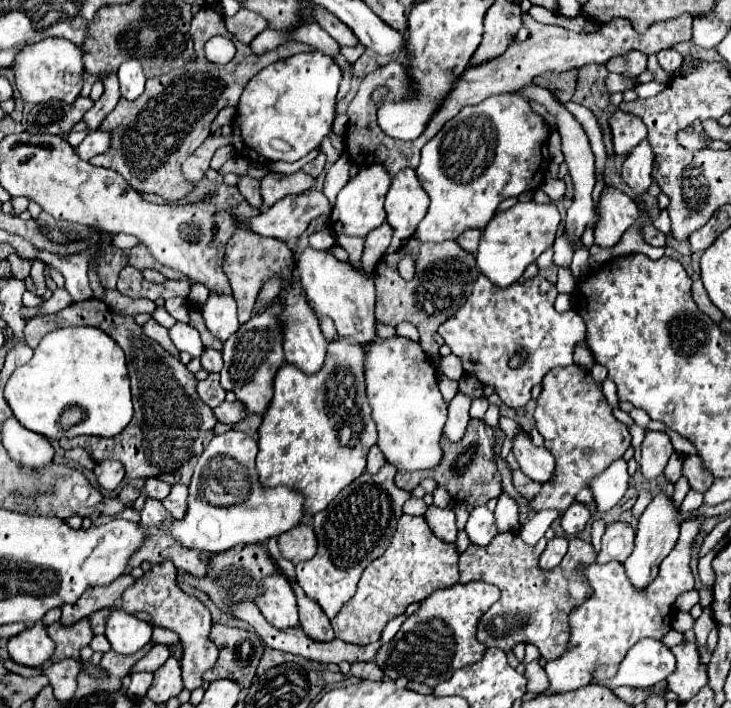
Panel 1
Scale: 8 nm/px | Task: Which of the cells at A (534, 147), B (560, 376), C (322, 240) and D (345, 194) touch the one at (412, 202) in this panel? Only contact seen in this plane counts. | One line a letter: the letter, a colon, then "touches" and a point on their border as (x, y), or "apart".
A: touches (426, 194)
B: apart
C: apart
D: touches (385, 199)

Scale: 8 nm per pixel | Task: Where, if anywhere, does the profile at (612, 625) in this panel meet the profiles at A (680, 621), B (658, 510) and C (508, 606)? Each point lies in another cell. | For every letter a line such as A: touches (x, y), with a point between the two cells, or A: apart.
A: touches (672, 619)
B: touches (658, 567)
C: touches (575, 606)

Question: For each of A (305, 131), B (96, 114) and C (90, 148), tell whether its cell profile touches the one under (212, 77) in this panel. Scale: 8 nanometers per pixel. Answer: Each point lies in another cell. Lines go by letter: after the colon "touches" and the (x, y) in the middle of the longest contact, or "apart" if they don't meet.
A: touches (266, 66)
B: touches (110, 111)
C: touches (108, 147)

